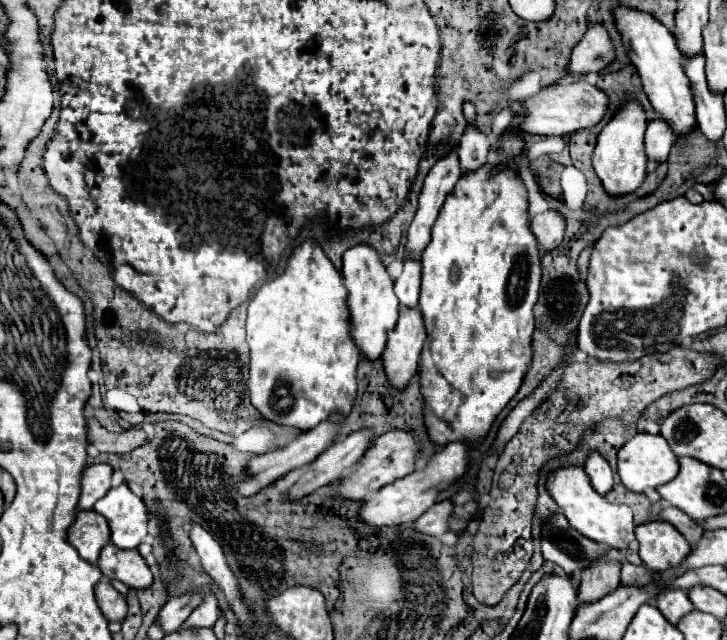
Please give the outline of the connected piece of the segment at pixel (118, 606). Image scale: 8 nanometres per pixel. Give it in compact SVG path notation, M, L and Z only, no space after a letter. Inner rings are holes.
M100 580L94 592L96 592L96 602L108 622L122 622L126 618L126 612L128 612L126 598L118 594L108 580Z

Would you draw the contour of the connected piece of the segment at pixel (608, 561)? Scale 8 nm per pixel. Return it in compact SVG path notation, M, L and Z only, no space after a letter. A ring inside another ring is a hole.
M606 548L606 556L602 556L598 562L588 566L580 574L578 582L578 600L584 602L596 602L604 598L606 594L614 592L620 586L620 564L622 552L616 548Z

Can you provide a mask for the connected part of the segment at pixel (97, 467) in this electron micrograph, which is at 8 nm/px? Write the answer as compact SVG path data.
M94 464L84 470L80 482L80 500L78 510L92 510L92 506L110 490L112 486L112 468L108 464Z

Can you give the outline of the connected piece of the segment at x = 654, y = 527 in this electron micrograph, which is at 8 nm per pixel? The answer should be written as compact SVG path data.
M664 520L636 526L636 540L640 542L640 558L656 572L680 564L690 552L686 538Z

